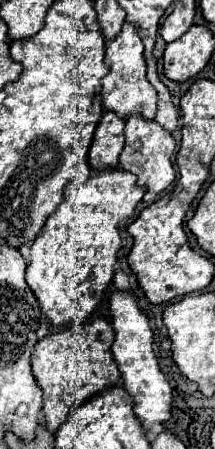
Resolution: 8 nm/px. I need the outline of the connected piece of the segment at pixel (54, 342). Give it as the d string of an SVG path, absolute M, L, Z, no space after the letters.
M105 318L67 326L65 330L49 334L37 342L31 362L37 384L43 390L43 414L51 432L55 432L65 422L65 418L75 412L75 406L101 392L103 388L117 384L119 368L111 356L111 342L113 328Z

